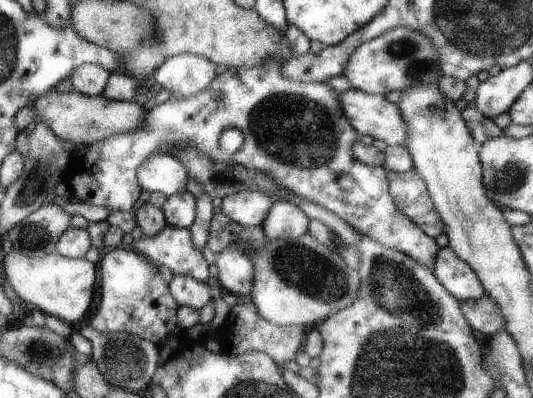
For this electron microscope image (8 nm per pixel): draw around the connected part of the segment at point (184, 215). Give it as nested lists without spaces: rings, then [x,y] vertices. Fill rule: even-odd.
[[[188,191],[167,198],[160,208],[166,225],[188,229],[196,221],[197,200]]]

